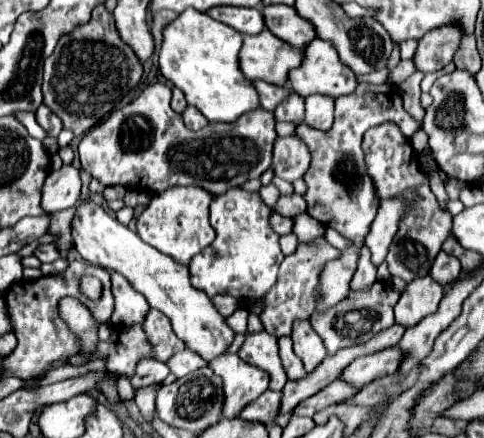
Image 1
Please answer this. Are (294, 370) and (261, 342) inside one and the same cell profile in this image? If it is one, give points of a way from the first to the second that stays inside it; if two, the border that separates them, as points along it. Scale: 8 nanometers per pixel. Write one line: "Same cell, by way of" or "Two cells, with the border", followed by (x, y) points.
Two cells, with the border (277, 338), (282, 367), (286, 372), (287, 380)

